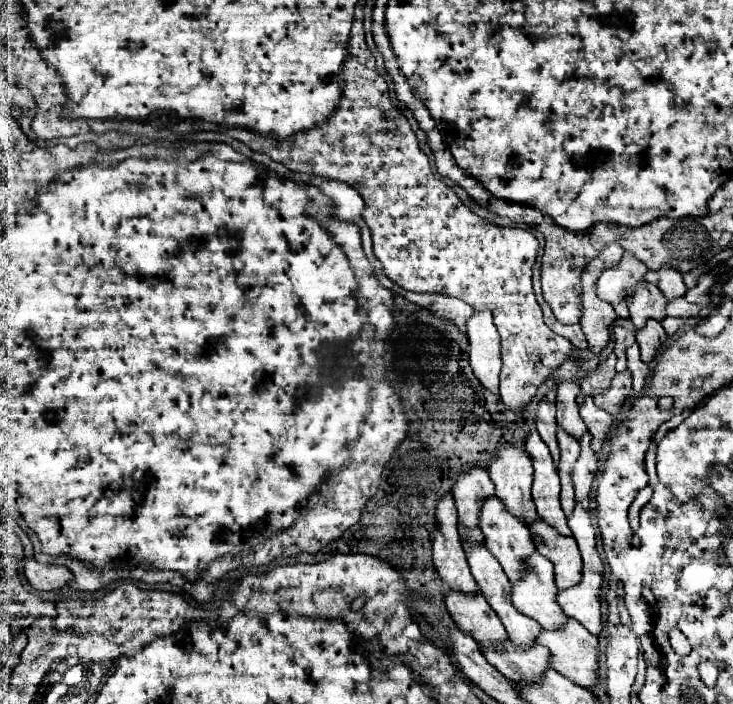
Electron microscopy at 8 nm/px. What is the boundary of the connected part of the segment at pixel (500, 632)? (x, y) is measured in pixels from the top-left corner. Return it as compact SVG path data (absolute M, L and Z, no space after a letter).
M447 591L445 605L457 627L477 643L503 643L503 639L509 639L503 623L499 623L499 617L491 611L483 593L467 597L457 591Z

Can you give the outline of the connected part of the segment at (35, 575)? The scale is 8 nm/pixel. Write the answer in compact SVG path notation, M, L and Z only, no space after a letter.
M35 559L25 561L25 577L35 591L57 591L65 587L73 575L61 565L41 565Z

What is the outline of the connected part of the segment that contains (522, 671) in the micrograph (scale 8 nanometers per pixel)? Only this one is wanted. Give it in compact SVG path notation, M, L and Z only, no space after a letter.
M507 643L503 649L483 649L485 659L497 667L507 679L519 683L519 679L539 679L547 667L551 667L551 659L547 659L547 647L531 647L519 649L513 643Z

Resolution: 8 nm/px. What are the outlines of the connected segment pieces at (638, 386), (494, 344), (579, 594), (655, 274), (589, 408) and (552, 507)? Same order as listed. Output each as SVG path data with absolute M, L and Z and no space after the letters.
M637 343L627 349L627 367L629 367L631 375L633 375L633 389L635 389L637 393L643 391L645 379L647 379L647 375L649 375L649 367L639 359L639 345L637 345Z
M477 311L467 321L469 335L469 361L479 377L481 385L491 393L499 395L499 371L501 371L501 351L499 351L499 333L493 325L491 311Z
M583 569L581 583L557 595L561 609L595 635L601 633L601 581L601 575Z
M661 267L659 271L649 271L647 281L655 283L669 301L677 299L677 297L683 297L687 293L687 287L683 283L681 273L673 267Z
M591 397L585 399L585 403L581 405L579 413L581 413L581 419L585 421L585 425L589 427L589 433L593 435L593 443L591 443L593 451L595 451L595 453L603 451L603 447L605 447L605 443L607 443L607 439L609 439L609 433L611 433L613 417L611 417L607 411L599 409L599 407L593 403Z
M531 433L525 443L525 451L529 453L535 469L533 477L533 501L537 505L539 517L555 527L561 535L571 535L567 527L567 519L563 509L559 507L559 475L553 469L553 459L547 445L541 441L537 433Z

